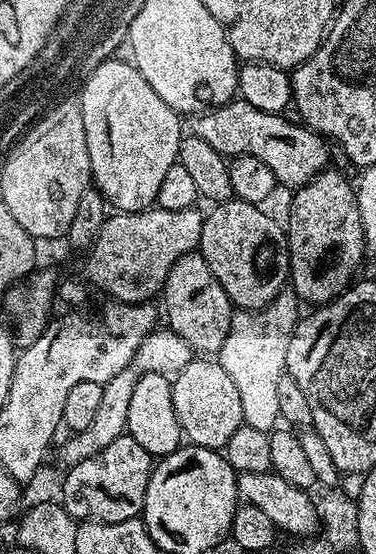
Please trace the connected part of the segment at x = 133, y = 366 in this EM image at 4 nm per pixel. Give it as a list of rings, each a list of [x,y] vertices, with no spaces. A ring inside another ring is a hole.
[[[157,327],[146,335],[142,341],[142,347],[134,355],[128,366],[114,379],[110,379],[103,385],[102,404],[98,407],[97,414],[94,415],[94,423],[86,431],[78,431],[69,436],[69,441],[60,449],[60,461],[64,467],[71,467],[82,463],[82,459],[90,459],[102,451],[102,447],[114,443],[114,439],[125,436],[128,428],[128,416],[130,415],[130,395],[134,395],[134,383],[142,379],[142,375],[160,373],[163,377],[171,378],[180,373],[184,367],[194,360],[194,350],[182,340],[173,329],[167,327]]]

